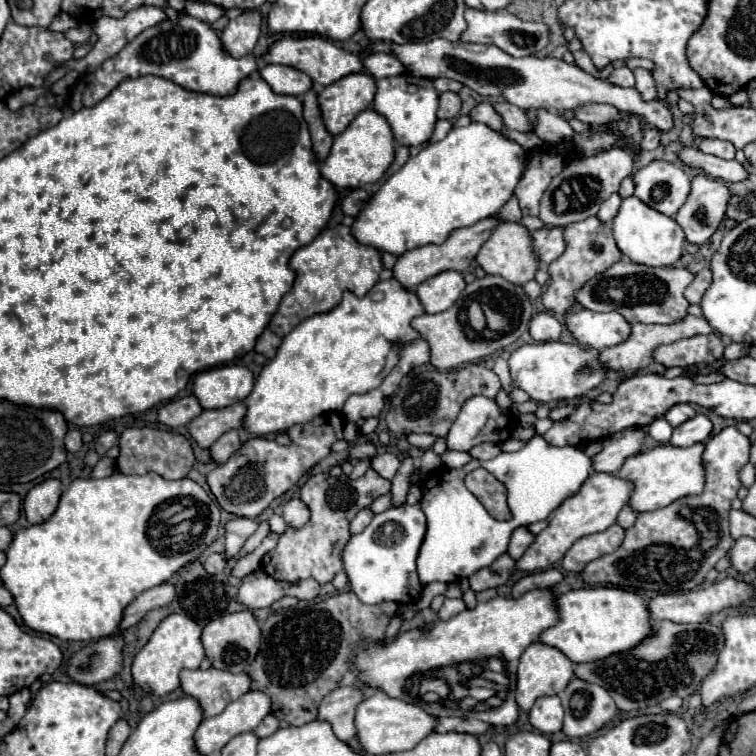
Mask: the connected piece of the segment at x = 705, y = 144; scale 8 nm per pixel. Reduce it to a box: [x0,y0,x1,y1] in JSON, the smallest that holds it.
[700,139,734,159]

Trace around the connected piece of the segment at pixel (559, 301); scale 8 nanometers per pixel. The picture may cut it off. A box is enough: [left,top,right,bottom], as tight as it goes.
[542,217,622,313]

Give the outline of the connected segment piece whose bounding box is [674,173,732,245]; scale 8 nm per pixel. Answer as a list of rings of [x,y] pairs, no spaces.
[[[704,173],[694,177],[688,201],[674,217],[690,243],[704,245],[714,235],[726,215],[730,197],[732,193],[722,181]]]

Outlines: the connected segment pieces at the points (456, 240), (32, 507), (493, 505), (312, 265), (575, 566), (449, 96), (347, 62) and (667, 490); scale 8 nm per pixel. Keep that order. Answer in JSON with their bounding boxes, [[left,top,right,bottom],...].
[[394,215,500,291],[24,479,62,525],[464,469,510,519],[270,225,384,337],[562,525,624,573],[438,91,462,121],[262,35,364,87],[616,443,706,511]]

